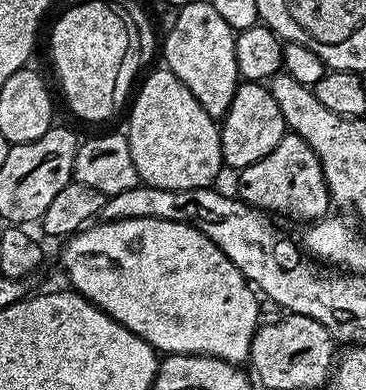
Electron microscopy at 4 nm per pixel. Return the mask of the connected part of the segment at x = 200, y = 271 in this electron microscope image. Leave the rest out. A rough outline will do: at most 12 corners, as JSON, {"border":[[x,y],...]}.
{"border":[[101,220],[69,286],[164,355],[248,361],[262,321],[202,231]]}

